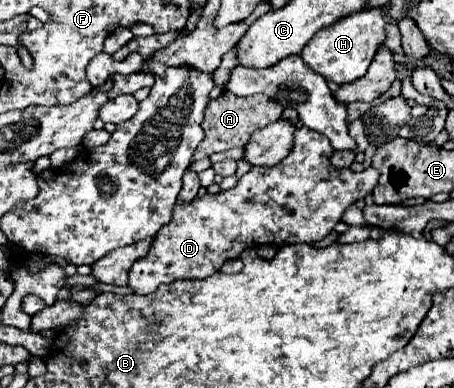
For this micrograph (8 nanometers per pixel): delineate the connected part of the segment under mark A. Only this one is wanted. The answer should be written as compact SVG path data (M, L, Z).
M224 94L220 98L212 100L208 104L208 110L206 110L206 116L204 116L204 122L202 122L206 136L200 142L200 146L196 148L194 160L202 160L202 158L214 154L214 152L224 152L224 150L230 150L234 146L248 144L250 136L256 130L268 126L270 122L278 120L280 116L282 116L282 106L276 104L270 98L252 98L252 96L240 98L236 94Z

